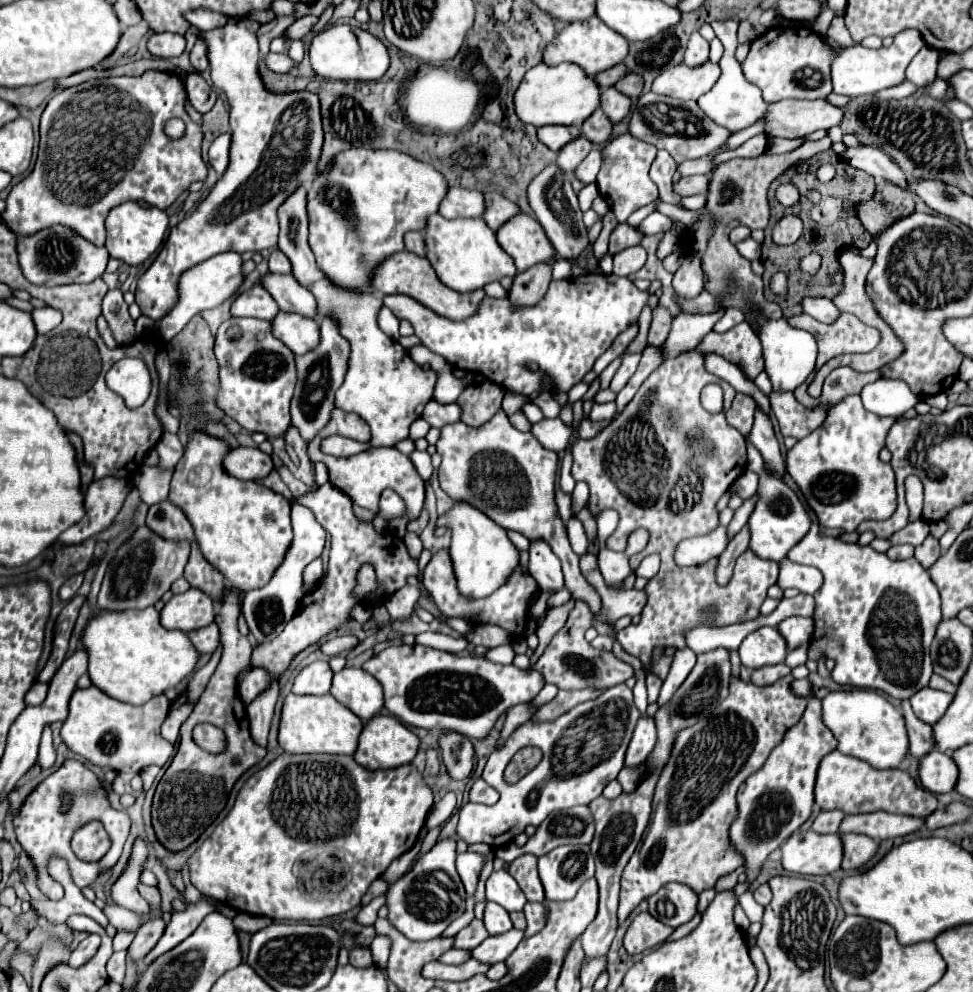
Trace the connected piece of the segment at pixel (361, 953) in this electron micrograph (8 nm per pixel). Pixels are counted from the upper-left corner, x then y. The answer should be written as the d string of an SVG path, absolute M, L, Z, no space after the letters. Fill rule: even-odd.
M354 949L354 951L350 951L350 963L354 967L364 967L364 969L370 967L370 965L374 965L370 949Z

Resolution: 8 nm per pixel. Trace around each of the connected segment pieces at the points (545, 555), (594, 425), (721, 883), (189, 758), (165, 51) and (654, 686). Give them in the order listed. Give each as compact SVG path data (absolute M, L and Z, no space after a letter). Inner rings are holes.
M532 539L528 553L528 571L532 577L536 577L540 589L562 589L564 577L560 569L560 559L552 553L550 545L544 539Z
M582 419L578 435L580 435L582 439L590 439L590 437L596 436L596 433L598 433L604 425L608 425L608 423L610 423L610 421L593 422L590 419Z
M744 867L736 869L736 873L730 873L730 875L726 875L726 877L720 877L718 883L716 883L716 891L724 891L724 889L734 887L734 885L736 885L736 879L738 879L740 873L744 873Z
M228 585L228 593L224 595L224 601L220 601L220 611L216 615L216 623L220 625L222 635L222 657L220 663L202 693L200 701L196 703L190 717L184 721L180 729L180 745L178 751L166 769L164 777L160 779L154 795L152 805L152 825L156 829L158 839L172 851L186 849L192 841L196 841L202 831L218 817L218 813L224 809L228 801L228 793L238 781L238 777L264 759L266 749L256 745L250 737L248 717L246 717L246 705L238 697L238 675L248 665L252 657L252 645L250 641L238 631L238 597L232 593L232 587ZM198 723L212 723L226 735L226 747L222 753L208 753L192 739L192 729Z
M154 33L148 41L148 51L156 57L178 57L186 49L186 39L184 35L174 35L174 33Z
M648 673L646 687L648 687L648 703L654 703L658 699L658 693L660 693L660 687L662 687L662 679L656 677L654 673Z

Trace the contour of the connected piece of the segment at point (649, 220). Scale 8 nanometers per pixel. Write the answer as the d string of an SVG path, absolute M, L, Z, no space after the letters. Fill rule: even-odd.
M654 211L652 215L648 215L640 225L638 229L644 233L644 235L654 235L654 233L664 233L670 229L670 219L666 215L662 215L660 211Z

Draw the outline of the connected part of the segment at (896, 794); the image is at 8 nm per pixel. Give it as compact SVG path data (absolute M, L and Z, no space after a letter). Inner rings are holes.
M832 751L818 769L816 779L816 803L826 809L840 809L846 815L850 813L868 813L868 811L890 811L900 815L912 815L912 817L928 817L936 805L938 799L916 785L916 781L902 769L888 769L880 771L868 765L866 761L842 755L840 751Z

